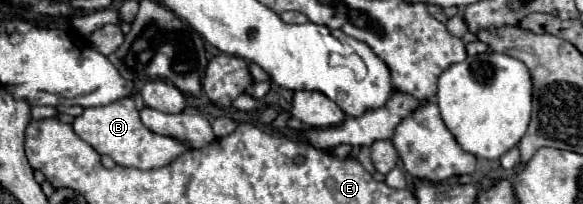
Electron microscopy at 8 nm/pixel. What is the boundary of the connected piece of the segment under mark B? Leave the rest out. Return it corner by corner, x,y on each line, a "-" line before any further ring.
123,98
123,100
117,100
117,102
113,102
109,106
101,106
101,108
83,110
81,106
59,106
57,110
77,116
73,122
75,134
81,140
85,140
87,144
91,144
99,154
109,154
119,166
131,166
131,168
139,168
139,170
161,168
187,150
187,146
183,146
179,140
159,136
159,134
153,134
151,130
147,130
143,126
139,112
131,98

